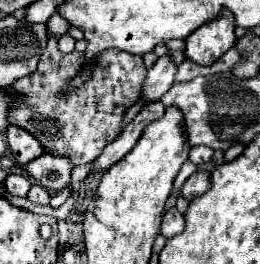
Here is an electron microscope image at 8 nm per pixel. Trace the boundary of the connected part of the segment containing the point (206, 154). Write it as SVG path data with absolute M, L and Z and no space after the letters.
M193 146L191 152L189 152L189 160L195 164L195 166L203 166L211 160L213 156L213 148L207 148L207 146Z

